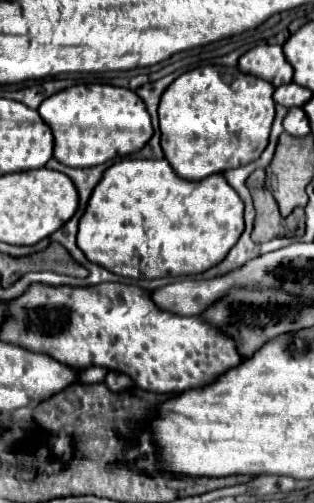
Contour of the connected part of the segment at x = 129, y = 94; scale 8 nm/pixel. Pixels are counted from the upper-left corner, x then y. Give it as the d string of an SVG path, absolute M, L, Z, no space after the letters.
M73 85L39 105L39 115L49 123L55 137L53 157L67 167L93 167L117 155L139 151L153 135L151 117L143 99L131 89L113 85Z

